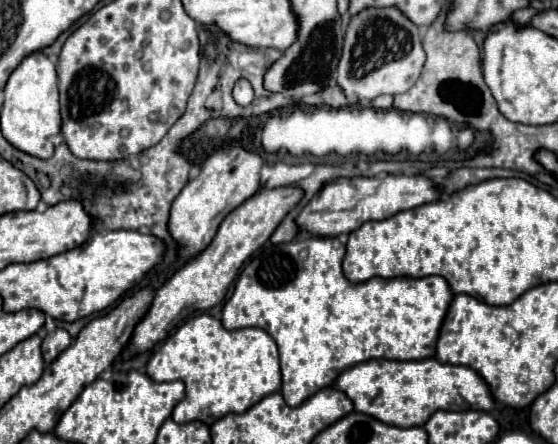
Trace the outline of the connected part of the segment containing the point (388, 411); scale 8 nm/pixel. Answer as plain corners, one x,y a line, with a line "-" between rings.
436,358
416,362
394,360
368,360
344,370
334,388
344,392
356,412
368,414
384,424
410,428
424,426
436,410
492,410
494,400
486,382
468,366
442,364

